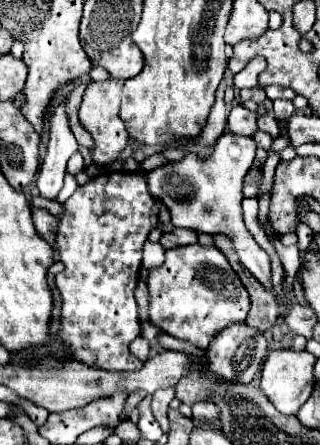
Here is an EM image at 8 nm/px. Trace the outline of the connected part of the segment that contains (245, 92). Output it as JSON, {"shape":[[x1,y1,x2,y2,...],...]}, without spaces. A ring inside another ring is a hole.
{"shape":[[252,87,252,89,242,89,240,91,242,101,254,101,256,105,262,105,266,101,266,93,262,87]]}

